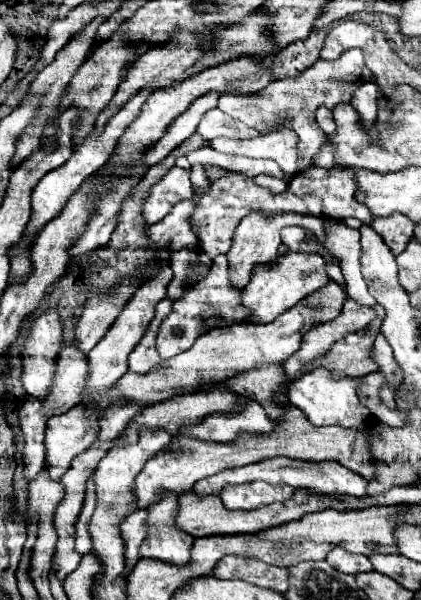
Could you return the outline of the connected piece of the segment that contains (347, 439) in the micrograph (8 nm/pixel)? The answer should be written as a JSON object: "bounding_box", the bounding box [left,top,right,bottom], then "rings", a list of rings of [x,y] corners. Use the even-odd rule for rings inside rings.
{"bounding_box":[135,406,375,508],"rings":[[[289,406],[283,414],[281,422],[273,424],[273,432],[267,434],[241,434],[237,440],[229,444],[217,444],[209,440],[189,438],[189,436],[175,436],[169,446],[165,446],[161,452],[157,452],[141,470],[141,474],[135,478],[135,496],[139,508],[147,508],[149,504],[157,502],[161,498],[163,490],[173,490],[177,494],[189,492],[197,480],[203,480],[207,476],[213,476],[225,468],[237,468],[245,464],[253,464],[265,458],[273,456],[287,456],[297,460],[309,460],[309,462],[321,462],[321,460],[333,460],[343,464],[345,468],[365,476],[371,480],[375,476],[375,466],[371,462],[369,454],[369,432],[361,430],[349,430],[341,426],[313,426],[305,414]]]}

